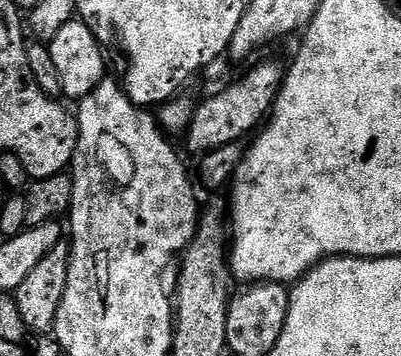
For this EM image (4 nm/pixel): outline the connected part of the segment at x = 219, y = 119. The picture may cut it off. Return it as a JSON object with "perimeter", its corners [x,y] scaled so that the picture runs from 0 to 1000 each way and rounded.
{"perimeter":[[[683,163],[641,174],[631,177],[636,185],[606,219],[589,222],[566,253],[486,295],[474,354],[459,368],[464,410],[486,438],[526,433],[534,421],[601,402],[611,376],[631,379],[666,340],[693,261],[703,256],[708,185]]]}

